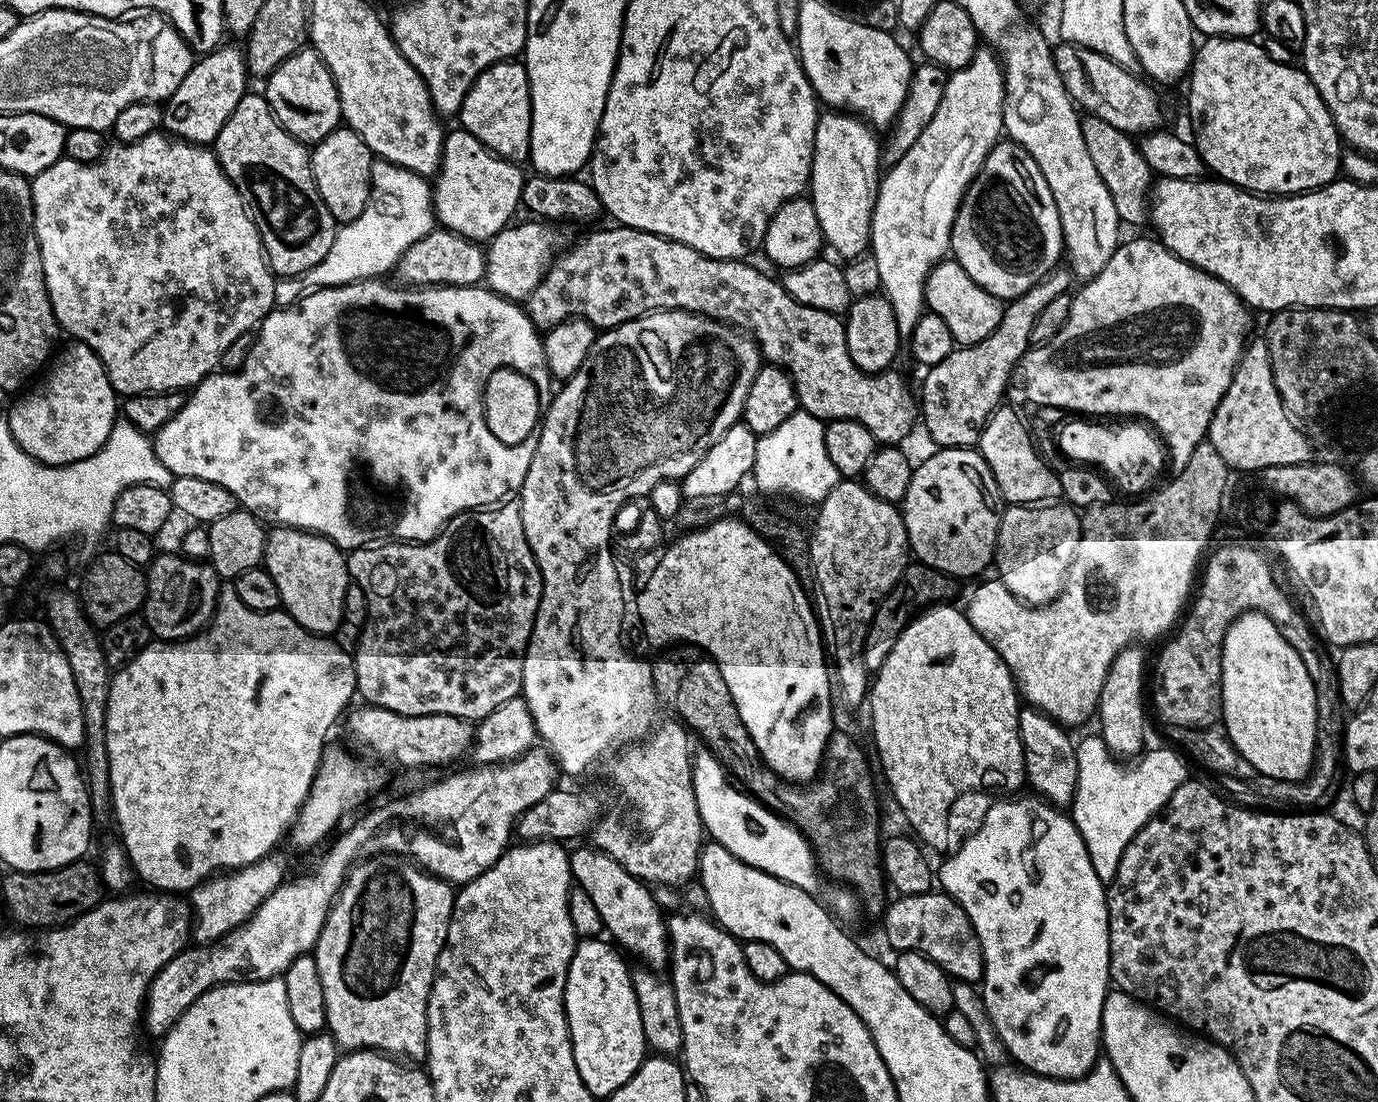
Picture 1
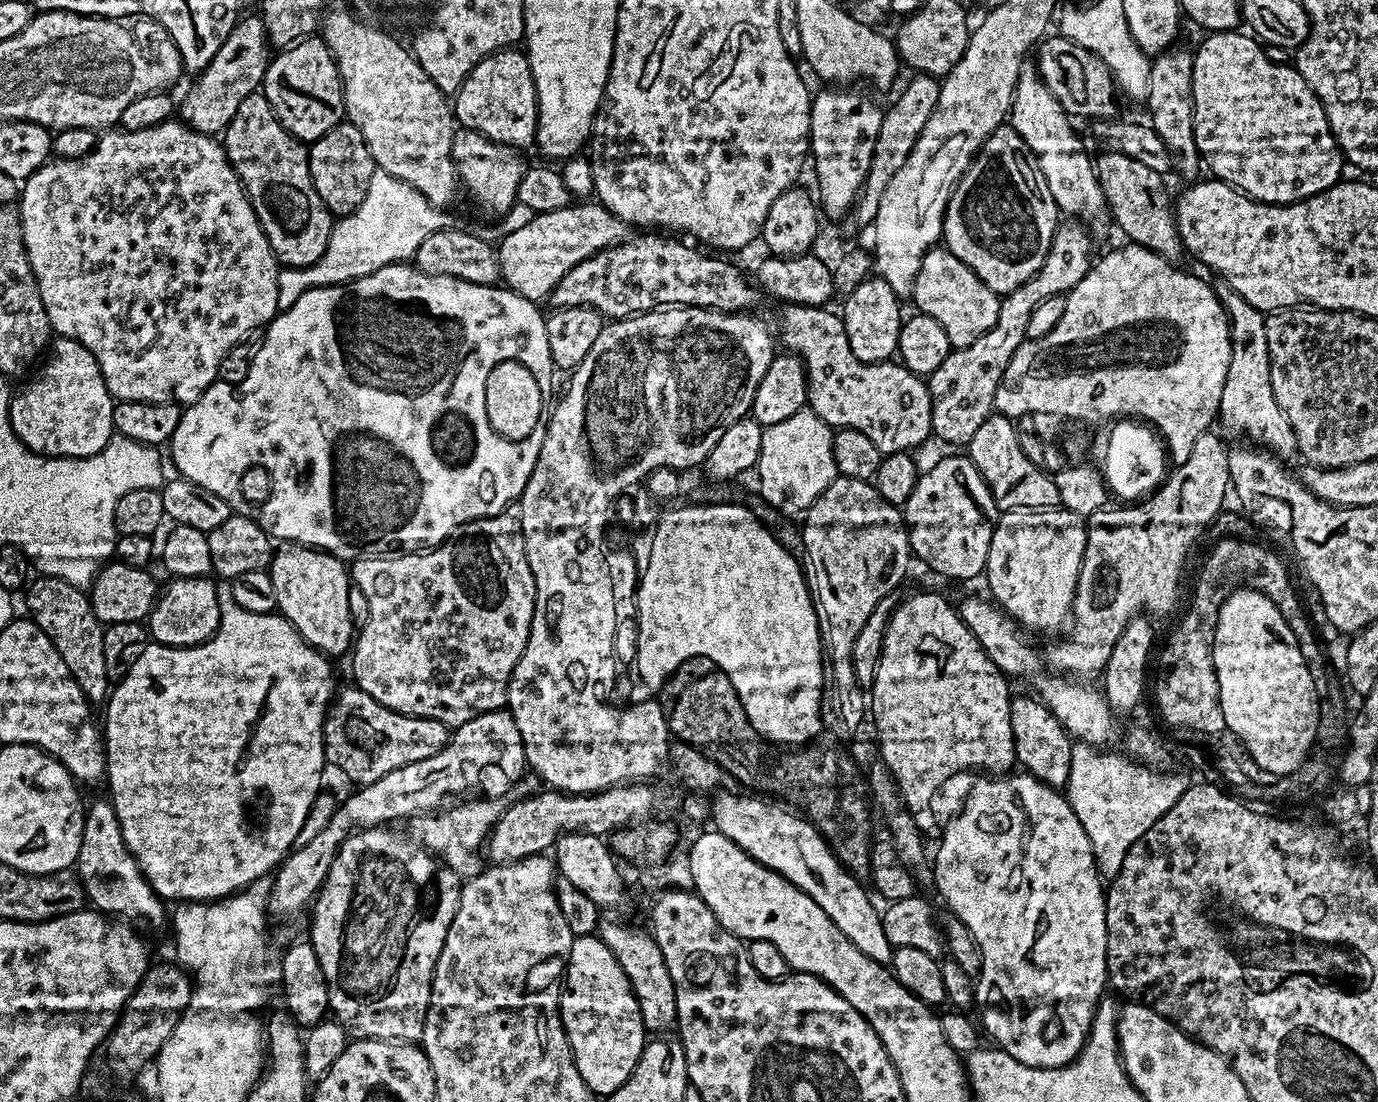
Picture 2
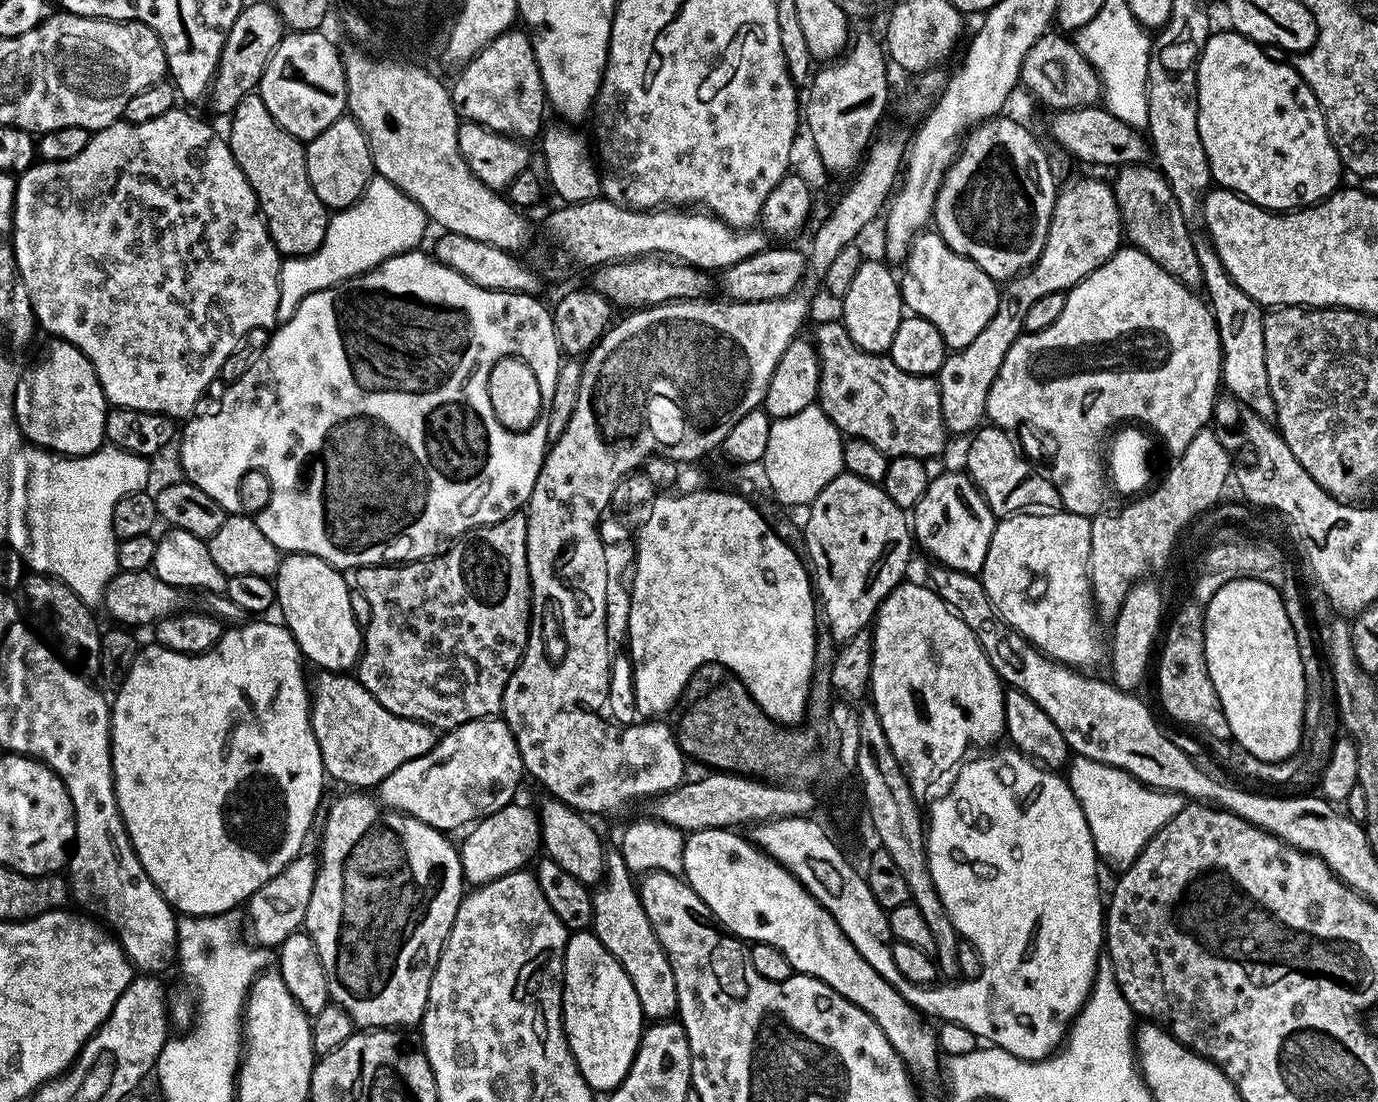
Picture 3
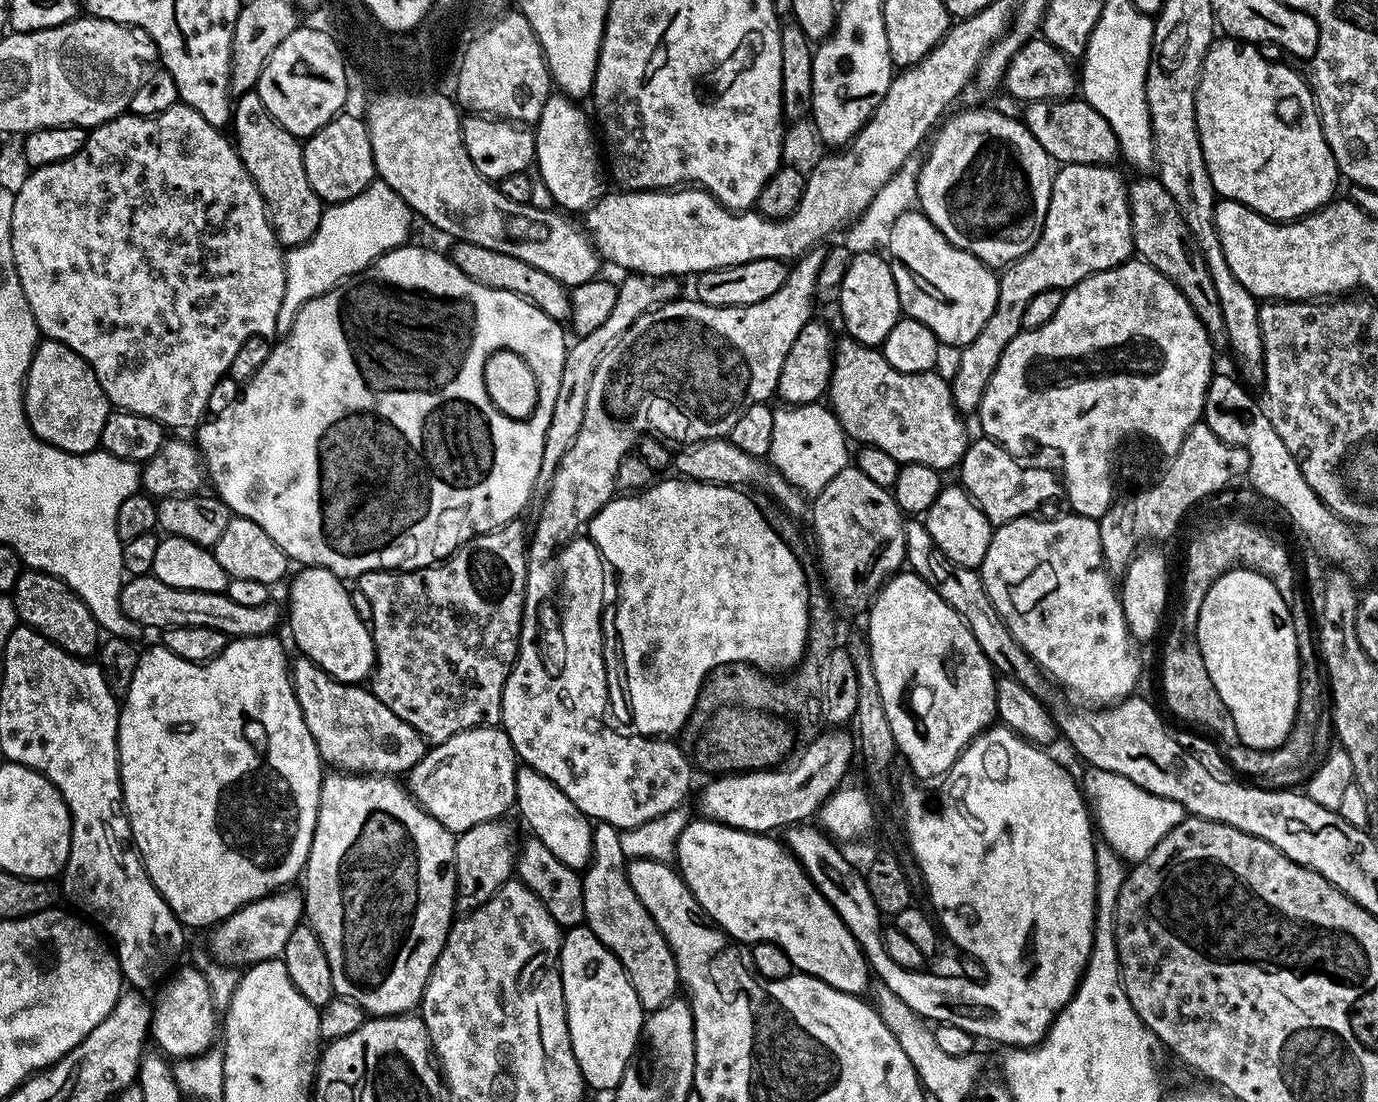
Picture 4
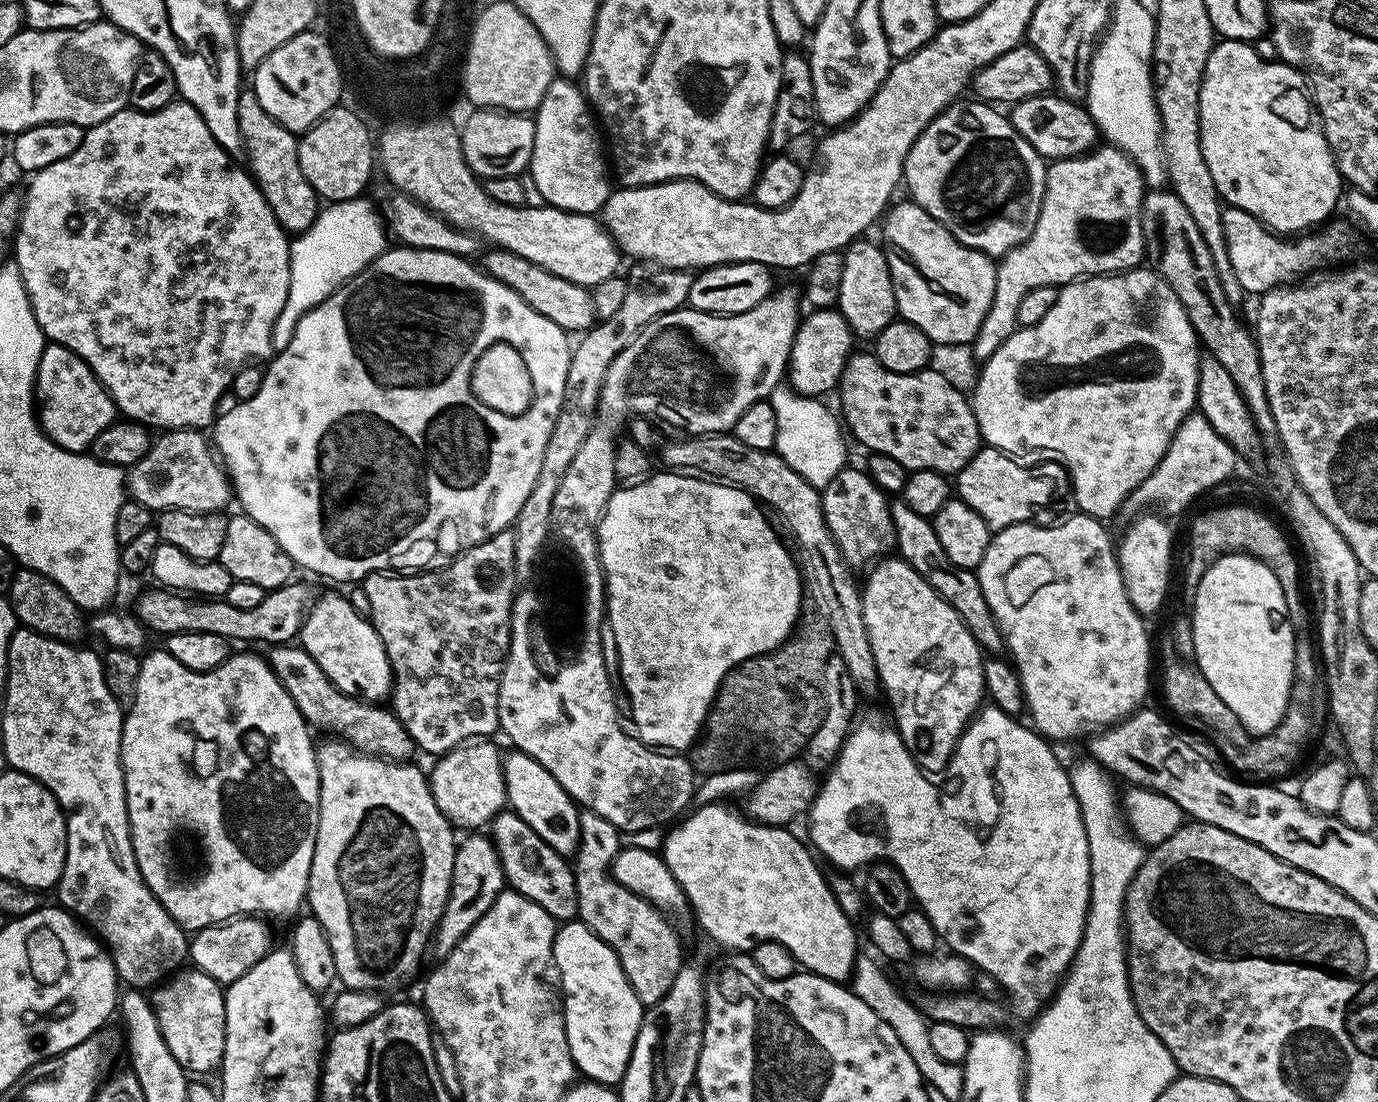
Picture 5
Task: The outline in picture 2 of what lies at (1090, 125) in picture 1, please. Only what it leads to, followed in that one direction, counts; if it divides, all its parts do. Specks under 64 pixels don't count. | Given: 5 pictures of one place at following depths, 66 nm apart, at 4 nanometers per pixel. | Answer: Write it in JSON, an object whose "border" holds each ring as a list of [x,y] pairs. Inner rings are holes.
{"border":[[[1104,150],[1100,157],[1095,157],[1094,163],[1111,223],[1116,223],[1131,243],[1140,244],[1167,260],[1179,261],[1182,245],[1176,229],[1174,200],[1171,195],[1168,197],[1165,177],[1150,170],[1150,166],[1142,166],[1142,162],[1134,162],[1134,158],[1126,158],[1126,154],[1115,150]]]}

